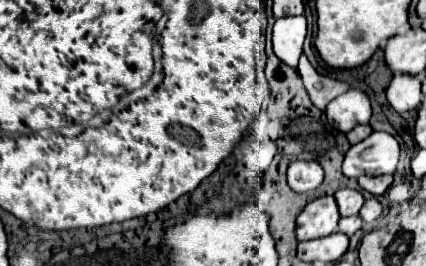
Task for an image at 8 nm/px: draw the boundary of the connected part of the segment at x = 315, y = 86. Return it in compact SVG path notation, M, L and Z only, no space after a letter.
M301 56L297 72L303 80L303 86L309 94L309 98L311 98L313 106L319 108L319 110L325 110L325 106L331 100L335 100L339 94L349 90L349 86L345 82L337 82L337 80L331 80L331 78L325 78L325 76L317 74L317 70L309 64L309 60L305 56Z

